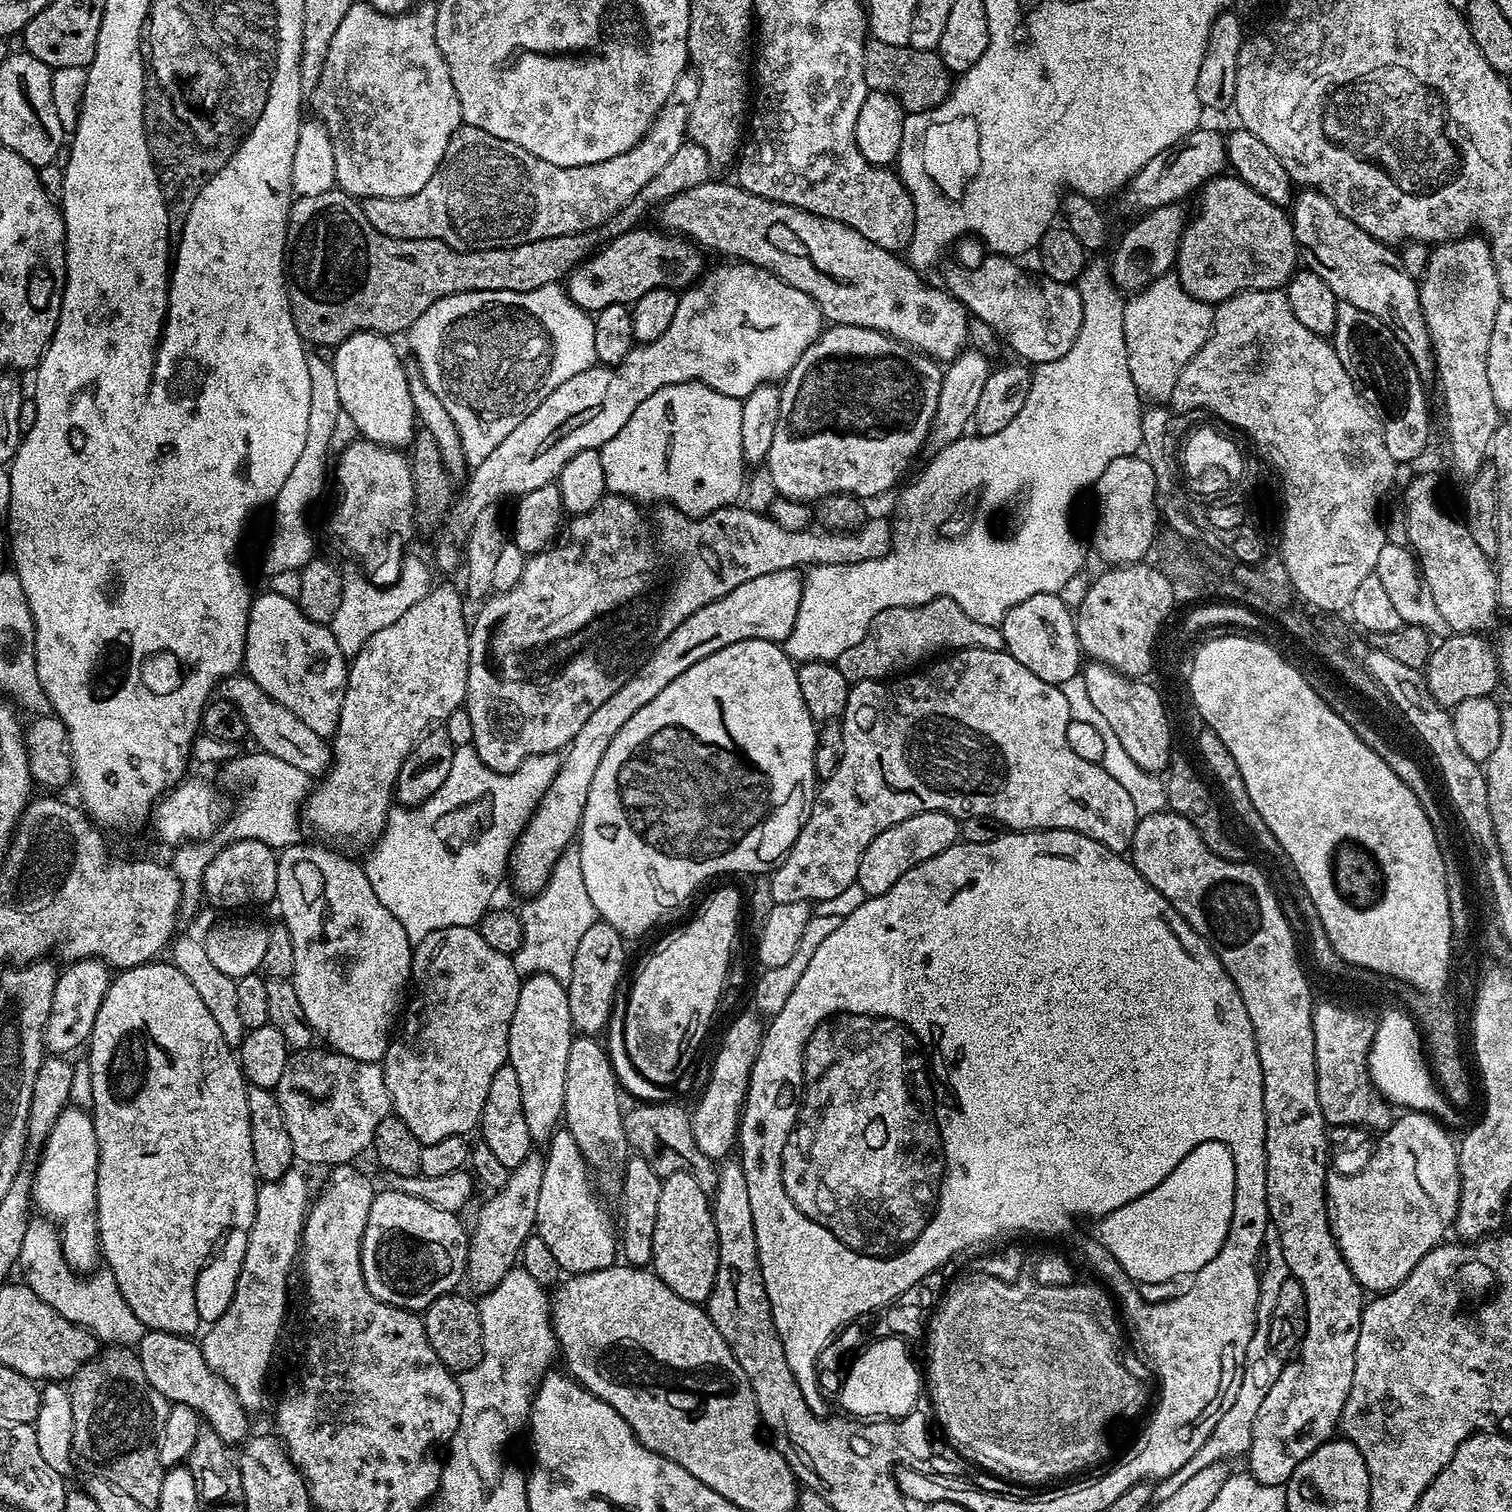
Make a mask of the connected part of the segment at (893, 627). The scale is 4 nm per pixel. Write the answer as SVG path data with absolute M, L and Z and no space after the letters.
M939 596L937 600L914 608L898 606L882 610L870 622L866 638L862 638L858 646L850 646L850 650L846 650L846 654L839 656L834 663L842 672L843 678L849 682L883 680L889 674L904 674L915 669L919 665L916 663L923 656L935 657L945 650L962 648L985 648L1002 652L1005 651L1004 635L997 626L974 622L974 618L970 618L970 614L966 614L966 610L958 606L958 602L954 602L948 596Z

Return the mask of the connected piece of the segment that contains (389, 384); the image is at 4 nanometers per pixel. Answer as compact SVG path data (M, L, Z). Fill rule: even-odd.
M356 332L335 345L330 363L338 382L341 413L352 419L359 435L376 444L397 450L411 445L418 429L418 417L410 398L410 386L404 373L405 361L387 335L379 332Z

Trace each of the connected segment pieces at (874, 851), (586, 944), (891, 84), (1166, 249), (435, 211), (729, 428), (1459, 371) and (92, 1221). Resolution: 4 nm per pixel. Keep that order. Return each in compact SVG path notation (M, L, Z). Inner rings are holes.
M919 812L894 826L890 830L882 830L870 846L862 854L858 862L858 874L855 887L864 891L865 897L886 894L906 870L914 870L926 858L934 858L934 854L942 854L950 846L954 846L960 840L960 820L951 816L948 812Z
M603 922L594 923L590 930L582 935L578 948L574 950L573 969L566 985L570 1002L570 1018L573 1029L586 1036L603 1033L608 1026L610 1010L614 1006L614 990L618 982L625 979L624 972L625 937L614 926Z
M869 38L864 41L864 77L874 92L890 92L908 112L923 112L926 106L941 104L954 80L939 51L923 52L911 46L887 45Z
M1183 203L1167 204L1155 208L1153 212L1143 213L1124 233L1116 244L1116 253L1110 259L1112 280L1117 288L1125 294L1135 294L1149 287L1160 277L1173 271L1176 252L1180 248L1180 236L1184 232L1186 215Z
M695 70L683 72L678 78L678 82L674 82L672 96L665 102L664 107L657 112L655 120L652 121L651 128L641 138L640 143L635 144L630 150L626 150L614 158L584 166L554 166L554 162L546 162L542 158L530 154L530 150L526 150L522 146L514 146L514 142L506 142L506 138L496 138L494 134L490 134L486 130L461 126L453 132L450 142L446 146L446 154L442 158L439 170L430 178L430 182L426 182L426 186L422 186L422 190L418 190L413 196L406 196L404 198L367 201L366 211L370 226L374 226L374 230L382 230L382 234L386 234L390 238L398 238L399 240L441 240L452 248L456 248L459 252L481 252L491 248L513 248L519 244L538 242L542 238L569 236L575 232L591 232L599 229L600 225L605 224L615 212L620 212L622 206L626 206L632 201L640 193L642 186L646 186L646 182L650 182L650 178L654 178L654 174L658 174L658 170L662 170L662 166L666 166L666 162L670 162L670 158L674 158L674 154L678 154L678 146L684 144L688 135L688 115L694 106L694 98L698 98L699 85L700 79Z
M692 381L690 383L670 384L667 388L650 394L650 398L646 398L646 402L642 402L637 406L634 414L630 414L626 426L622 426L622 430L618 430L618 434L614 434L614 438L610 438L610 442L606 442L603 448L599 449L599 454L602 458L604 487L609 493L617 496L629 496L631 500L637 502L667 502L690 514L699 512L701 515L704 515L712 513L716 509L729 507L737 501L735 499L746 488L746 472L744 476L746 461L742 454L742 403L735 400L732 396L727 396L720 391L714 390L712 387L706 386L704 383Z
M1469 234L1454 240L1445 240L1433 247L1428 256L1428 265L1426 263L1422 268L1422 279L1419 281L1420 305L1424 308L1424 317L1428 333L1432 339L1432 353L1436 355L1436 375L1435 383L1440 383L1440 400L1444 403L1444 432L1448 435L1448 460L1452 463L1452 468L1460 476L1473 478L1480 474L1480 467L1489 459L1492 439L1496 433L1496 425L1502 419L1502 413L1499 408L1494 406L1494 394L1490 394L1490 382L1486 378L1486 350L1490 350L1490 330L1494 330L1494 313L1498 310L1501 302L1500 287L1498 286L1498 274L1494 266L1492 257L1492 248L1488 245L1487 239L1480 234Z
M69 1106L64 1109L64 1113L54 1122L54 1130L50 1130L50 1138L46 1138L38 1163L32 1177L35 1211L40 1211L44 1216L53 1216L61 1224L60 1244L64 1247L65 1262L77 1268L80 1271L77 1273L91 1273L98 1264L100 1239L96 1225L98 1142L92 1117L83 1107Z

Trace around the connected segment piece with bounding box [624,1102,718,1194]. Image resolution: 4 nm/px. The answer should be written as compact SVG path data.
M640 1102L637 1108L628 1108L624 1113L624 1130L628 1135L628 1146L633 1153L645 1158L659 1150L660 1144L669 1148L680 1160L685 1160L687 1171L695 1176L698 1186L702 1190L712 1194L716 1190L716 1177L718 1175L717 1165L702 1150L698 1150L698 1142L694 1142L692 1133L692 1117L689 1109L679 1108L676 1104L669 1102Z

